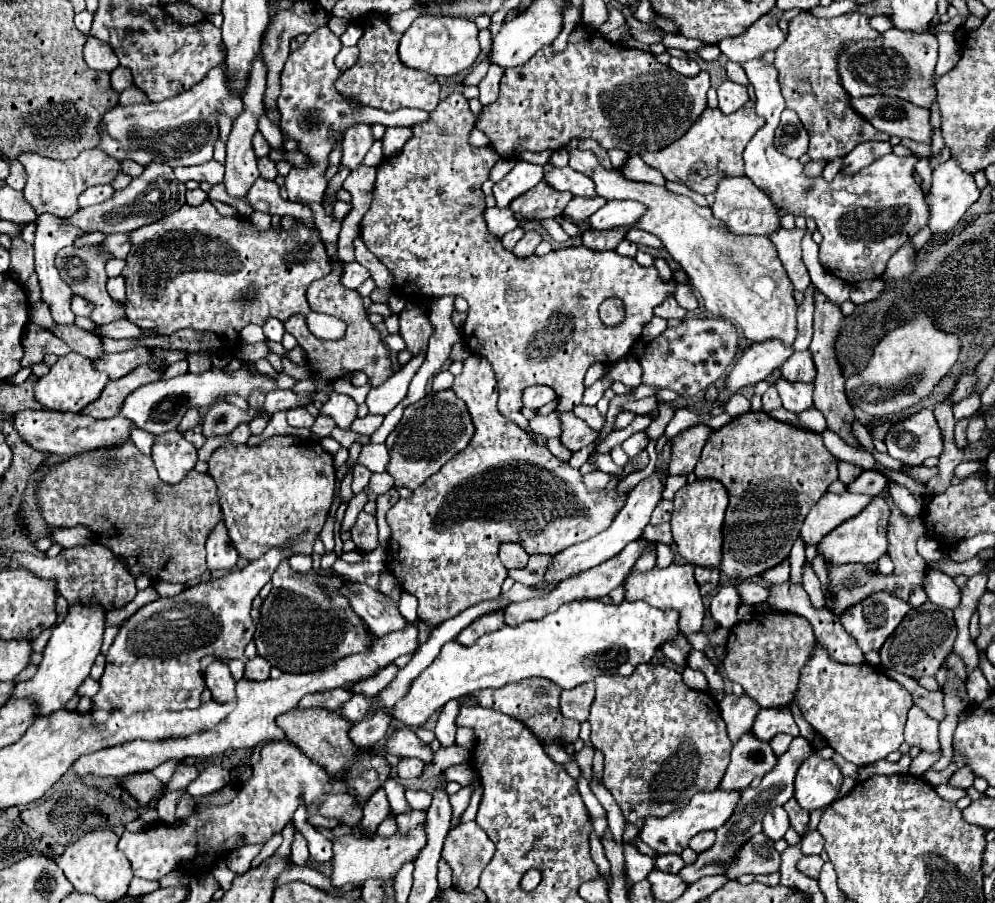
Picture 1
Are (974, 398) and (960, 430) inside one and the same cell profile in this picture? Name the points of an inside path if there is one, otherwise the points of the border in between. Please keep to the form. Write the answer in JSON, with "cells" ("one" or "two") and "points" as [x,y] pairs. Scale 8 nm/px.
{"cells":"two","points":[[956,422],[964,418],[969,418],[973,416],[976,412],[978,412]]}

